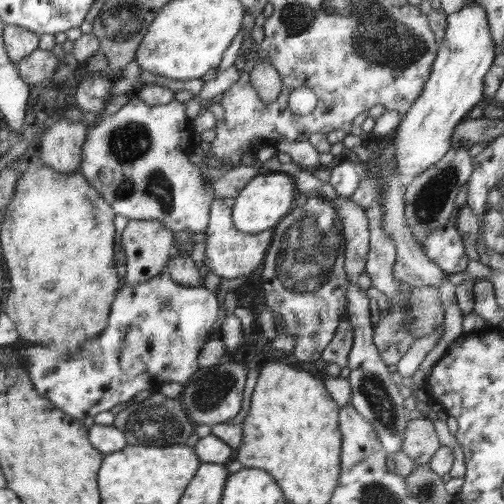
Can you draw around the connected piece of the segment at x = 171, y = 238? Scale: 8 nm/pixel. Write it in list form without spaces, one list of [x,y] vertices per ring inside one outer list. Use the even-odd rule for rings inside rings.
[[[132,220],[122,233],[122,246],[127,256],[126,284],[138,284],[154,279],[164,271],[167,260],[174,251],[175,232],[166,228],[159,220]]]

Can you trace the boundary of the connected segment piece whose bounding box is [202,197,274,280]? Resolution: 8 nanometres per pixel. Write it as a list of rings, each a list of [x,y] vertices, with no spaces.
[[[216,197],[212,201],[210,208],[210,222],[207,224],[205,233],[205,254],[202,262],[206,268],[209,268],[214,274],[221,278],[238,278],[241,276],[250,276],[254,272],[254,268],[258,266],[258,262],[262,262],[266,250],[270,250],[270,240],[272,240],[273,227],[267,228],[256,234],[242,232],[240,229],[234,228],[232,224],[233,212],[230,208],[226,208],[226,204],[222,202],[222,197]]]

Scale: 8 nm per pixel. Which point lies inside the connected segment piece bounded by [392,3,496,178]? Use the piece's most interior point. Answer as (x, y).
(423, 137)

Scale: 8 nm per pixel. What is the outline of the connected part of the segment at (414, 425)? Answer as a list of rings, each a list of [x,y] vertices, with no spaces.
[[[423,416],[411,420],[404,432],[404,451],[416,465],[426,465],[440,448],[440,442],[435,427],[430,418]]]

